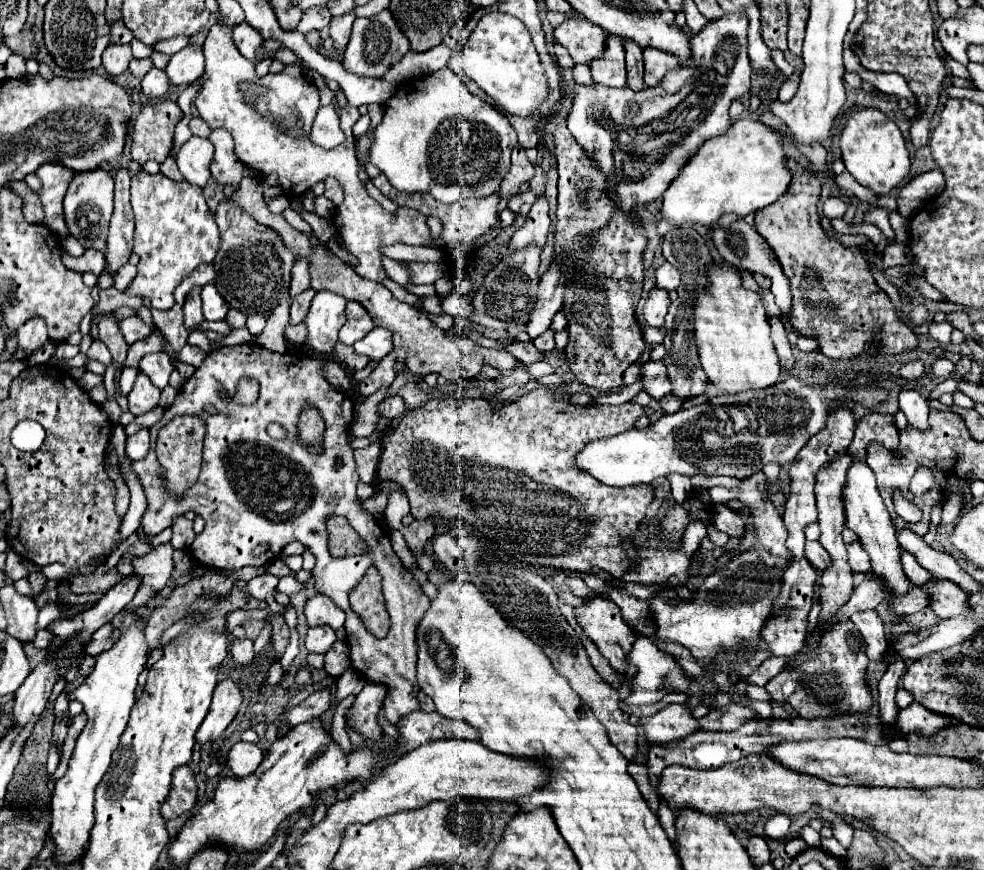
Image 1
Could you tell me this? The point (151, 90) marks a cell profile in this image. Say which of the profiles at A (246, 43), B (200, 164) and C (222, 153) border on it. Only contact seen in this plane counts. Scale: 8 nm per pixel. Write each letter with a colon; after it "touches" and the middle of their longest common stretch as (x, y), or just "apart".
A: apart
B: apart
C: apart

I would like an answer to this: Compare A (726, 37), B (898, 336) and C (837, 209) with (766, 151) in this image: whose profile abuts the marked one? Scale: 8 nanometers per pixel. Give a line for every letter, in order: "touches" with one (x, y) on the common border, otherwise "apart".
A: touches (692, 155)
B: touches (784, 191)
C: apart

